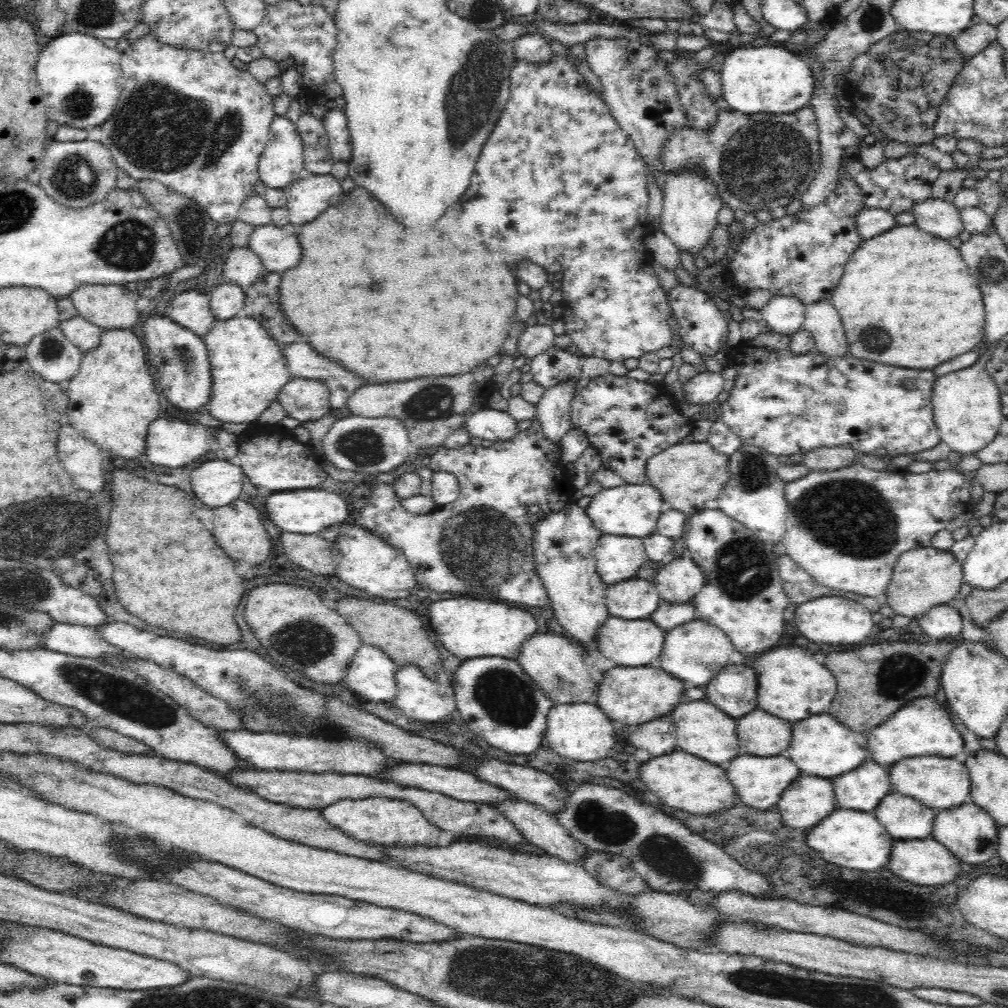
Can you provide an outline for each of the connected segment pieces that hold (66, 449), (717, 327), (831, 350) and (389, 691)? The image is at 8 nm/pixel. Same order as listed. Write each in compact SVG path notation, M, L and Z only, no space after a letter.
M64 423L59 428L58 458L72 482L88 492L98 492L104 486L101 449L83 437L72 425Z
M680 284L667 294L671 312L673 312L676 322L678 322L678 333L681 340L684 341L692 350L703 356L714 355L720 350L721 345L726 346L726 337L728 330L721 310L716 307L712 298L697 288L688 288Z
M829 300L807 305L802 329L814 338L814 349L826 359L848 355L848 343L838 311Z
M362 644L348 665L344 682L350 686L350 690L354 694L358 694L370 702L393 701L397 693L395 676L398 669L397 664L380 648Z

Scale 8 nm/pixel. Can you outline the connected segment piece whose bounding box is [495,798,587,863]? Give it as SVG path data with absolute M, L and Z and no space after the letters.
M508 800L501 801L495 808L497 808L514 827L520 831L522 837L526 839L529 844L534 844L538 848L543 848L546 854L550 856L556 856L560 860L564 860L570 863L576 863L578 858L582 858L586 854L586 846L581 845L578 841L575 841L568 833L566 829L560 825L557 818L551 812L548 812L545 808L526 802L522 800Z

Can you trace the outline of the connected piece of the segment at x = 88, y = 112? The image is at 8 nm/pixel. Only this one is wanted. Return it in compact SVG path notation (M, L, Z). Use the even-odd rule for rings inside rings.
M59 33L39 52L36 77L46 101L48 120L72 128L99 127L110 118L122 90L121 54L98 38Z

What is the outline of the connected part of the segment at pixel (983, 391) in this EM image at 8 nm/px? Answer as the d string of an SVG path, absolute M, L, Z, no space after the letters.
M997 344L989 346L987 354L978 358L972 366L934 380L931 396L933 421L939 428L941 442L948 445L951 451L974 455L988 446L998 432L1002 422L1000 393L994 379L984 369Z

